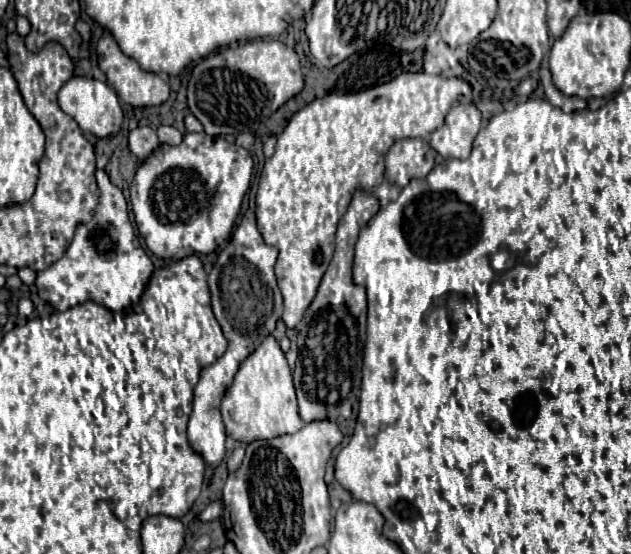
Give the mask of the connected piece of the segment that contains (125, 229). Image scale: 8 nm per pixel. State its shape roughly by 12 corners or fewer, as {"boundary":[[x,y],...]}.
{"boundary":[[96,170],[100,206],[36,272],[54,310],[138,304],[154,272],[128,204]]}

